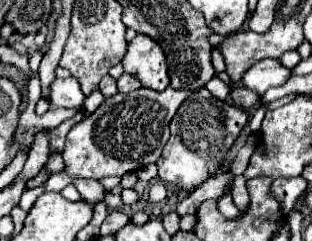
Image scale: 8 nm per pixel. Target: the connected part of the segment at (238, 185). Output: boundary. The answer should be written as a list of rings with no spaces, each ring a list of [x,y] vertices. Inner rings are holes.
[[[243,175],[236,176],[231,189],[231,196],[235,206],[241,211],[247,210],[250,205],[250,197],[246,187],[247,180]]]

